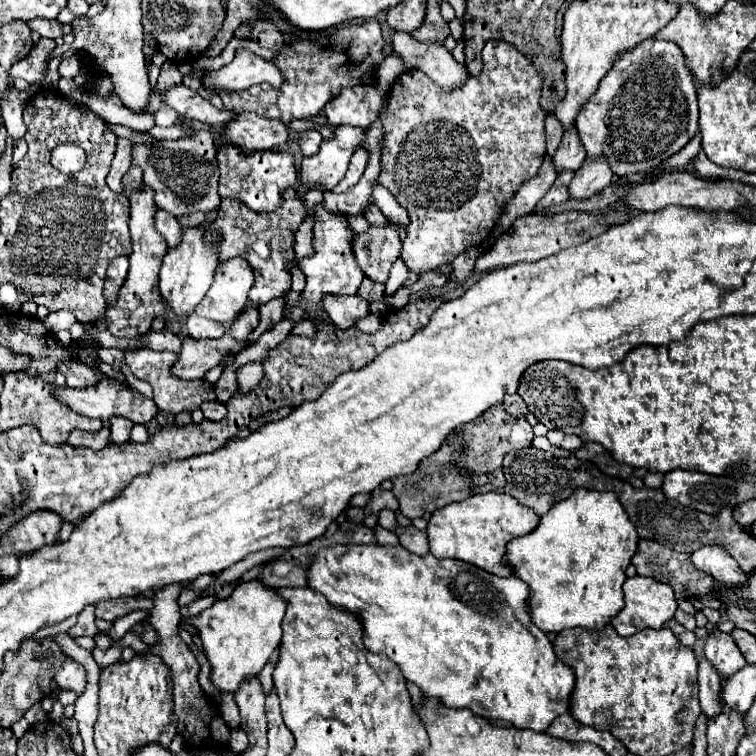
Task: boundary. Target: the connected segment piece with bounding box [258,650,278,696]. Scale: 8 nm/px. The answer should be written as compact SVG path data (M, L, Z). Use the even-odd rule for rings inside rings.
M278 650L270 656L268 664L262 668L262 672L260 672L260 676L258 676L258 680L260 680L260 684L262 684L262 690L264 690L266 696L272 692L272 672L274 672L276 660L278 660Z

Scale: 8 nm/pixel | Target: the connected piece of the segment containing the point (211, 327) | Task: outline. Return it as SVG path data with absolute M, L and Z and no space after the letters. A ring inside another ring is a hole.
M192 314L188 316L188 334L196 340L200 338L220 338L224 336L226 328L222 324L216 324L214 320L206 320L206 318L200 318L198 314Z

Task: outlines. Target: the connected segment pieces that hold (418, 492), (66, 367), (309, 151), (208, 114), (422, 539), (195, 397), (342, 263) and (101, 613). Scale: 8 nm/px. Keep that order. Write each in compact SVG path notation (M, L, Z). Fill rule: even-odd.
M496 404L496 408L488 408L484 416L478 416L474 422L460 426L456 432L452 432L452 436L448 436L438 452L420 462L416 472L392 480L392 492L400 502L400 512L412 520L424 516L426 512L432 514L446 504L460 502L472 496L472 482L470 478L462 478L460 470L470 468L472 476L480 476L502 468L504 456L514 448L528 448L532 444L532 436L532 426L526 418L510 416L502 404Z
M76 358L66 360L64 364L60 364L60 366L58 366L58 372L62 372L62 374L66 376L66 384L68 384L70 388L92 386L92 384L96 384L96 382L100 382L100 380L104 378L96 368L84 364L84 362L76 360Z
M306 130L302 132L300 136L300 150L304 156L312 156L318 152L320 148L320 142L322 142L322 136L318 130Z
M184 84L170 88L166 94L152 92L152 114L160 108L162 100L170 104L178 112L178 116L188 120L198 120L210 126L228 124L236 116L230 110L218 110L216 106L212 106L208 100L204 100L202 96L198 96L194 90L186 88Z
M413 525L404 527L396 526L394 534L398 536L400 544L406 548L406 550L414 554L428 554L429 543L428 537L425 531L418 530Z
M140 348L134 351L129 350L125 352L125 361L128 362L128 366L130 366L130 370L134 372L136 378L146 380L146 382L152 384L152 388L154 388L154 402L164 412L170 412L170 414L178 414L178 412L184 412L184 410L192 412L192 410L200 408L202 402L216 400L214 386L210 382L206 382L206 380L188 382L188 380L180 380L178 376L174 376L170 372L172 364L176 362L176 354L174 352L152 352L148 348Z
M322 204L316 208L316 224L314 224L314 256L306 256L298 260L298 268L306 276L306 286L302 290L302 298L298 302L298 308L306 314L314 314L322 310L322 300L328 294L340 296L340 294L356 294L360 282L364 280L364 272L360 272L360 266L356 264L356 258L352 256L352 228L346 222L344 214L330 214L324 210Z
M140 596L140 600L104 600L104 604L96 606L96 618L114 622L120 616L126 616L134 610L152 610L152 600L146 596Z

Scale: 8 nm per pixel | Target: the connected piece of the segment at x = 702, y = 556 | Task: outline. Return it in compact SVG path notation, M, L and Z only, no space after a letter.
M712 546L700 548L692 554L692 560L696 568L710 574L718 584L738 586L748 582L748 576L740 570L736 560L732 560L732 556L724 552L724 548L712 548Z

